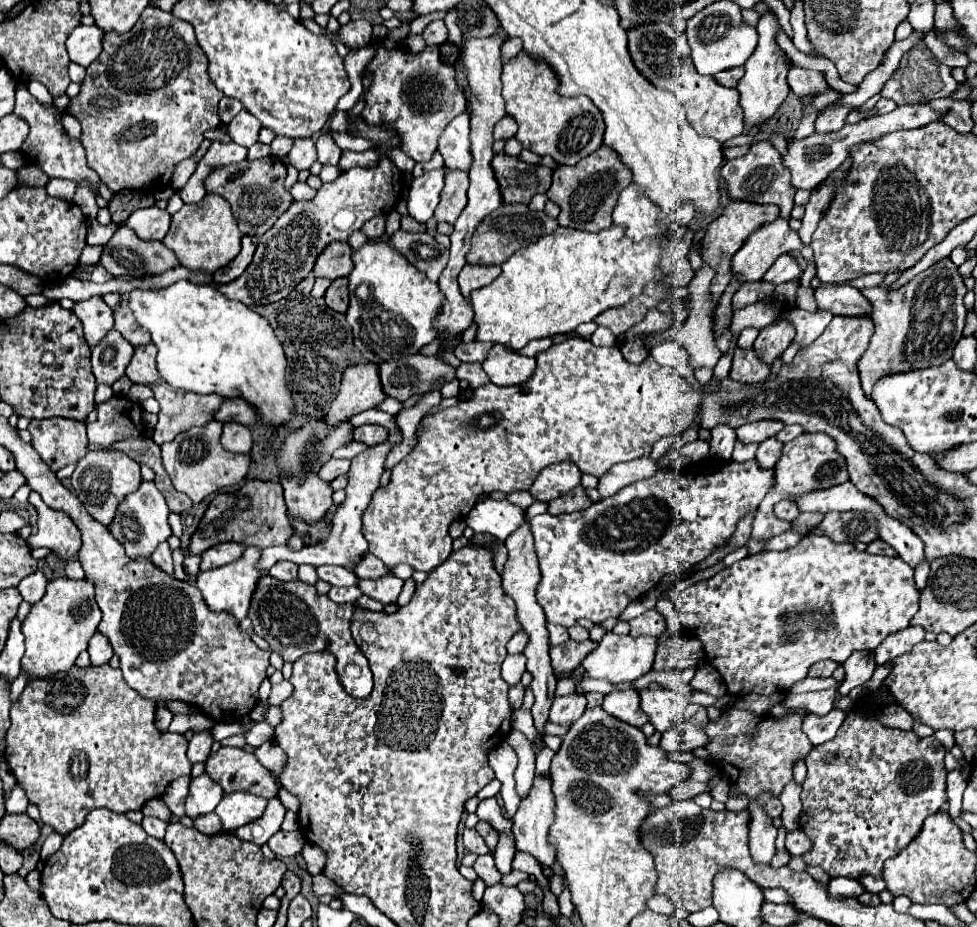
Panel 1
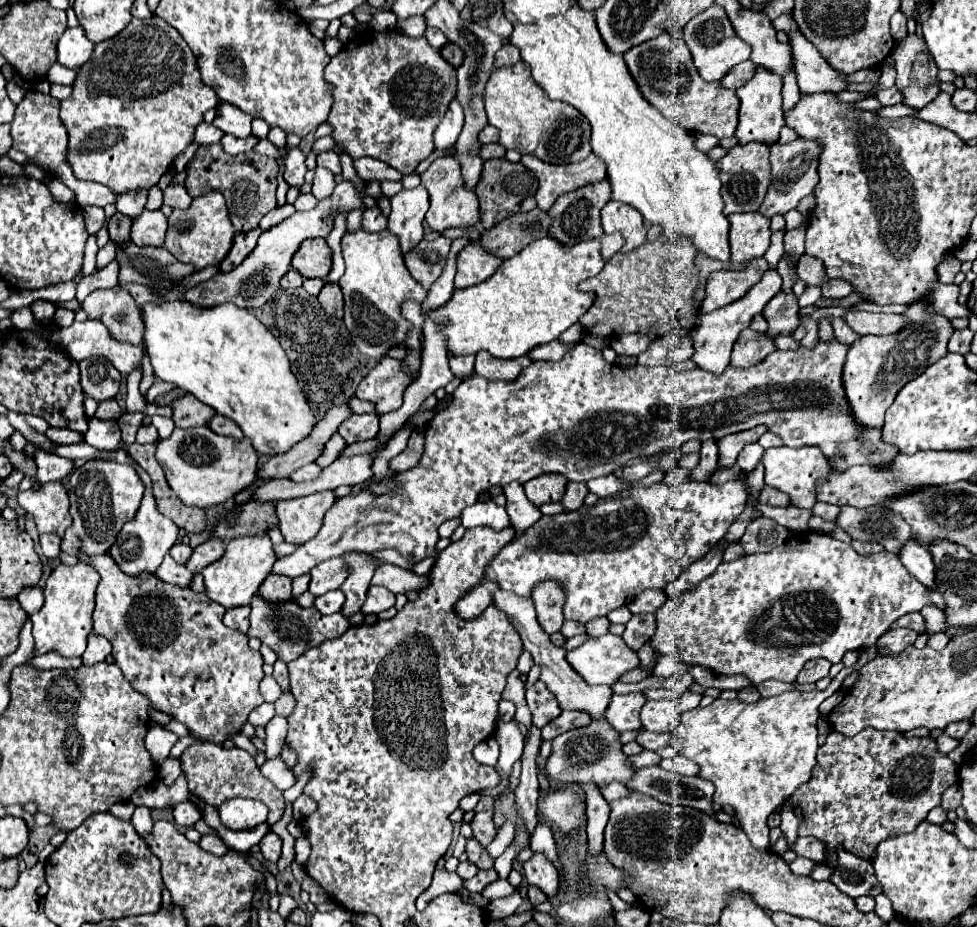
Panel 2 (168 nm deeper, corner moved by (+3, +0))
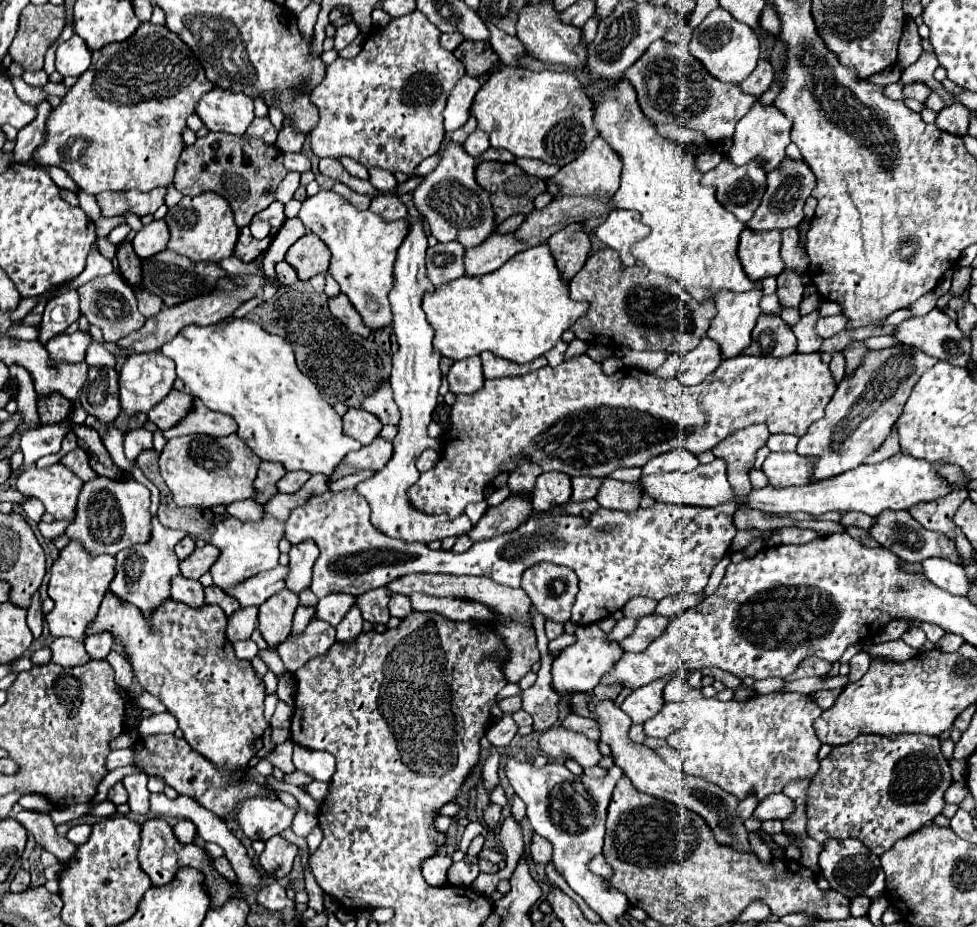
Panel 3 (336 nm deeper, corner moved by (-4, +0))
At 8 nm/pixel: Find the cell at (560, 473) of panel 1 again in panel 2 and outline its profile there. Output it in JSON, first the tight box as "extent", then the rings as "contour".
{"extent":[524,473,568,505],"contour":[[[548,473],[548,475],[540,475],[536,479],[530,479],[524,489],[526,489],[526,497],[536,505],[544,505],[544,503],[556,503],[562,499],[564,491],[566,491],[566,483],[568,479],[564,475],[556,475],[556,473]]]}

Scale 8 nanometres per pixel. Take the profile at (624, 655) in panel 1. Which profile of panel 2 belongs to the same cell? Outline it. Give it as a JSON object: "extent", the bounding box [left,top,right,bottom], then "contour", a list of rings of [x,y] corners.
{"extent":[566,633,640,685],"contour":[[[606,633],[598,639],[590,637],[584,645],[566,653],[566,661],[590,685],[612,685],[624,673],[640,667],[640,657],[620,635]]]}

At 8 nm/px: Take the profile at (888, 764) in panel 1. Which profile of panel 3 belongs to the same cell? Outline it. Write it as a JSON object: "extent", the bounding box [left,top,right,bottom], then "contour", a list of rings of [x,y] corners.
{"extent":[807,735,951,855],"contour":[[[859,735],[853,743],[833,747],[833,751],[821,761],[821,767],[807,791],[807,833],[821,843],[827,839],[861,839],[863,835],[863,845],[875,855],[883,855],[895,845],[895,841],[919,831],[941,813],[945,805],[943,793],[951,783],[951,769],[941,753],[939,737]]]}

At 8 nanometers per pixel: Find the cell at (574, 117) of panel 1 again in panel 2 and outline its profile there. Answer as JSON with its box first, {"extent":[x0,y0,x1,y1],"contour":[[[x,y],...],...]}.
{"extent":[484,59,592,163],"contour":[[[522,59],[492,73],[484,103],[488,123],[500,129],[500,143],[506,149],[516,149],[522,155],[536,155],[548,163],[580,163],[592,153],[588,119],[584,119],[576,107],[550,99],[536,85],[530,67]]]}

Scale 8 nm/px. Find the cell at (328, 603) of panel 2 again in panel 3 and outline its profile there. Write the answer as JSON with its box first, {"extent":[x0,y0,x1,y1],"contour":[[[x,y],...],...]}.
{"extent":[317,593,355,627],"contour":[[[343,593],[327,595],[327,597],[319,599],[317,617],[323,619],[325,623],[331,623],[333,627],[337,627],[343,621],[343,617],[347,615],[347,611],[353,607],[353,603],[355,603],[353,595],[343,595]]]}

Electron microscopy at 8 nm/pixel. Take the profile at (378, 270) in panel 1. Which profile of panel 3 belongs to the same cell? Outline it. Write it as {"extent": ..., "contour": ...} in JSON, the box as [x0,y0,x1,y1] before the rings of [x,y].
{"extent":[299,191,409,331],"contour":[[[319,191],[315,197],[305,199],[299,211],[299,219],[307,231],[321,237],[329,247],[329,273],[339,283],[341,293],[345,293],[353,307],[359,311],[365,325],[373,331],[391,325],[393,315],[389,309],[387,293],[393,287],[393,263],[397,249],[407,237],[409,223],[405,219],[383,221],[383,217],[375,215],[371,209],[359,211],[335,191]]]}

